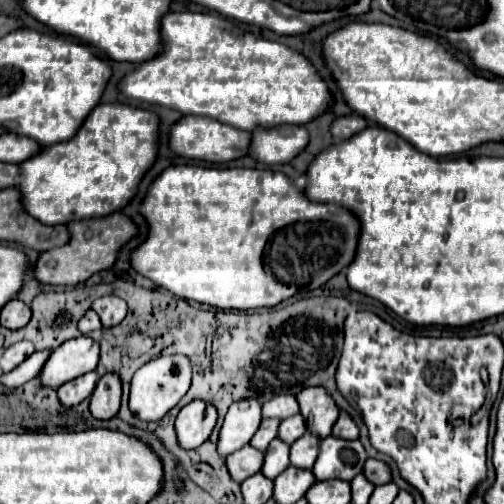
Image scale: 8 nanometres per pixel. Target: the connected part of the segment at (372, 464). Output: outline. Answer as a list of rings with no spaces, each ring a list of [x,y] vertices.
[[[368,458],[364,468],[362,468],[362,474],[366,476],[366,480],[370,480],[374,486],[378,484],[386,484],[390,482],[390,470],[384,462],[380,460],[374,460],[374,458]]]

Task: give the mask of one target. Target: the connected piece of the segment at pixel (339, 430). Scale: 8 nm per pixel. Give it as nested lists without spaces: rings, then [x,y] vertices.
[[[340,414],[340,418],[336,420],[336,424],[332,428],[332,436],[342,438],[342,440],[356,440],[358,438],[358,428],[348,414]]]

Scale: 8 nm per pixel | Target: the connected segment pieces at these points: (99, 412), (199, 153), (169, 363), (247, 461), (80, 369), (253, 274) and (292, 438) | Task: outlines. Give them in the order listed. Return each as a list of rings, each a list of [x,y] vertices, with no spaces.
[[[110,374],[102,376],[90,396],[92,416],[98,420],[114,418],[120,408],[120,396],[122,396],[122,388],[118,376],[110,376]]]
[[[182,116],[178,122],[172,124],[170,138],[168,138],[168,148],[174,154],[184,158],[214,162],[214,164],[246,156],[248,144],[250,144],[250,132],[230,128],[228,124],[222,124],[218,120],[210,120],[204,116]]]
[[[162,356],[150,360],[142,368],[138,368],[136,374],[132,376],[128,408],[140,420],[146,422],[160,420],[180,402],[180,398],[186,394],[188,388],[190,388],[190,362],[186,360],[186,356]]]
[[[246,444],[244,448],[240,448],[238,452],[234,452],[226,458],[228,472],[230,472],[232,480],[238,484],[242,484],[246,478],[256,474],[260,470],[262,462],[264,462],[264,454],[258,452],[256,448],[252,448],[250,444]]]
[[[72,338],[52,350],[50,358],[42,366],[38,380],[46,388],[60,388],[62,384],[90,372],[98,364],[98,344],[88,338]]]
[[[168,166],[148,186],[140,214],[148,224],[148,234],[130,252],[132,270],[182,300],[228,310],[276,306],[296,290],[314,290],[326,284],[354,258],[358,242],[358,220],[350,212],[336,204],[306,200],[282,172],[272,170]]]
[[[296,414],[296,416],[292,416],[292,418],[286,418],[286,420],[282,420],[280,426],[278,426],[278,438],[280,438],[282,442],[286,442],[286,444],[294,444],[294,442],[306,432],[304,426],[306,426],[306,424],[304,424],[304,420],[302,420],[300,414]]]

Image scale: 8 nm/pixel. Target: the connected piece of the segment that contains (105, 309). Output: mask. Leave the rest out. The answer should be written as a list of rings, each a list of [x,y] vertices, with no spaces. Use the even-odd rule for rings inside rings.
[[[102,296],[102,298],[94,300],[92,310],[96,310],[96,314],[100,316],[104,328],[112,328],[124,320],[126,302],[118,296]]]

